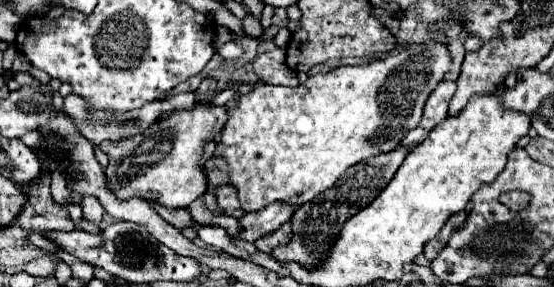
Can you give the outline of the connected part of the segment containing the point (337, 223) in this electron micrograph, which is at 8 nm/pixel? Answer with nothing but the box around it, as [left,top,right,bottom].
[273,147,409,269]

